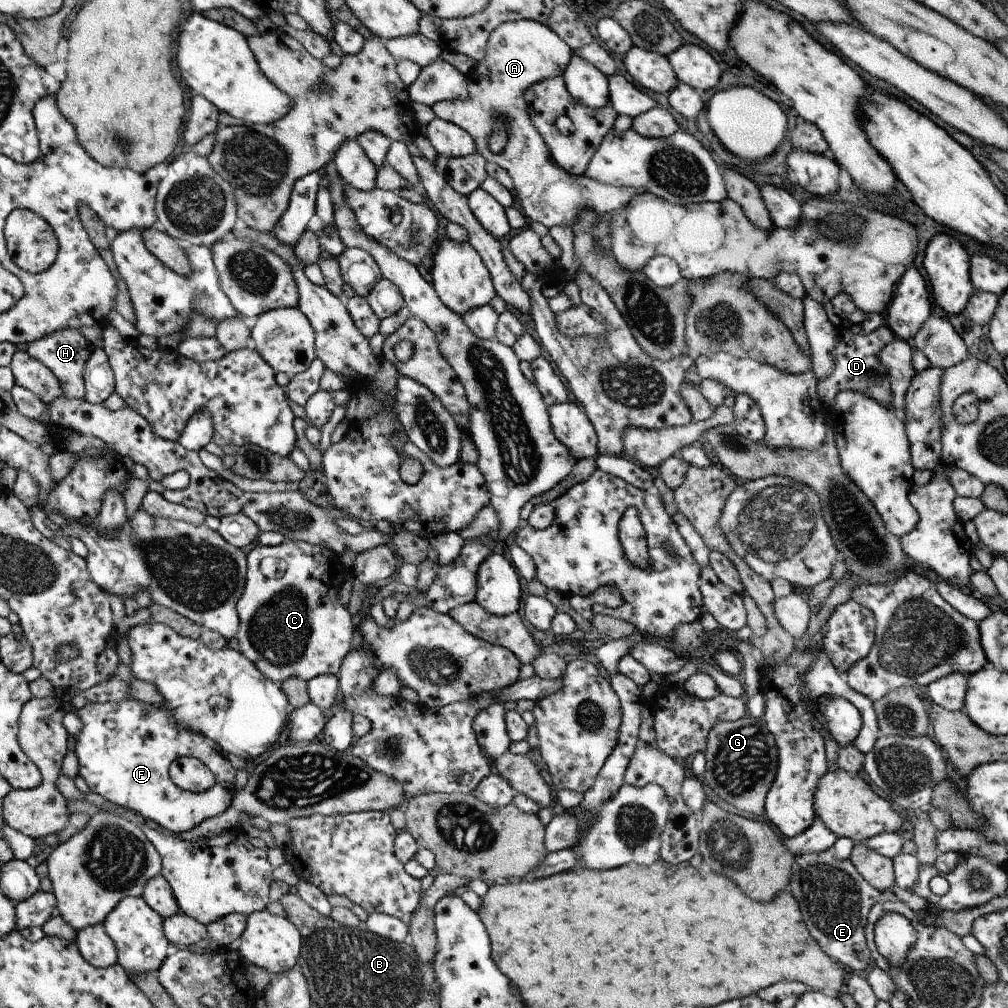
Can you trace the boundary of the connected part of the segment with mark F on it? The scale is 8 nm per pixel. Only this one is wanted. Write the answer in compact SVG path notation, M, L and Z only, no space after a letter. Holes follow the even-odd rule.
M128 698L128 700L103 704L88 701L86 706L75 711L82 720L82 730L76 738L75 750L80 762L78 775L86 780L86 784L89 784L89 791L99 794L114 805L142 815L144 819L151 820L154 826L165 828L173 834L182 834L184 831L197 827L207 818L220 816L228 810L228 806L232 803L232 788L234 788L234 776L236 776L234 766L200 732L190 732L188 726L180 726L168 710L162 710L158 705ZM181 757L198 758L204 762L204 765L214 774L216 784L200 794L178 788L170 779L169 767L174 760Z

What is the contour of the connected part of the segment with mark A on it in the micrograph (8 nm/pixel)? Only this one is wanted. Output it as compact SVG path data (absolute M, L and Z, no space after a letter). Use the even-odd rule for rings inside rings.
M516 20L515 22L506 22L498 27L493 35L490 36L486 55L482 60L476 61L474 68L465 75L467 81L467 90L469 96L466 100L455 99L454 101L441 101L432 106L437 118L456 124L459 128L468 132L476 142L476 152L486 160L498 164L504 168L510 176L514 186L515 203L528 221L536 222L550 229L554 226L569 226L578 220L578 216L583 209L592 210L597 215L611 214L624 208L634 196L646 192L634 188L616 187L608 184L600 184L588 176L574 176L568 170L561 168L554 160L550 162L551 151L546 145L546 140L538 132L534 122L530 120L529 108L526 105L525 92L540 82L548 78L563 76L566 68L572 59L572 50L569 45L557 33L552 32L548 25L541 24L540 21L534 20ZM500 112L504 114L511 122L506 124L508 132L508 142L504 150L499 155L494 155L488 148L488 138L490 132L494 129L493 115Z

